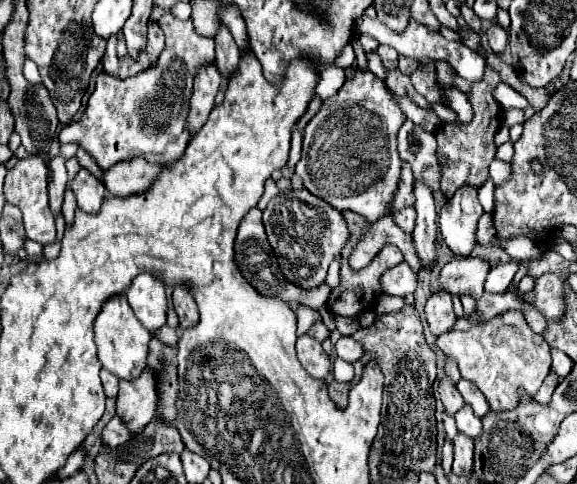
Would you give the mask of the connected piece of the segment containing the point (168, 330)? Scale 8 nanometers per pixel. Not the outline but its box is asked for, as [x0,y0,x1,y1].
[152,325,178,345]

